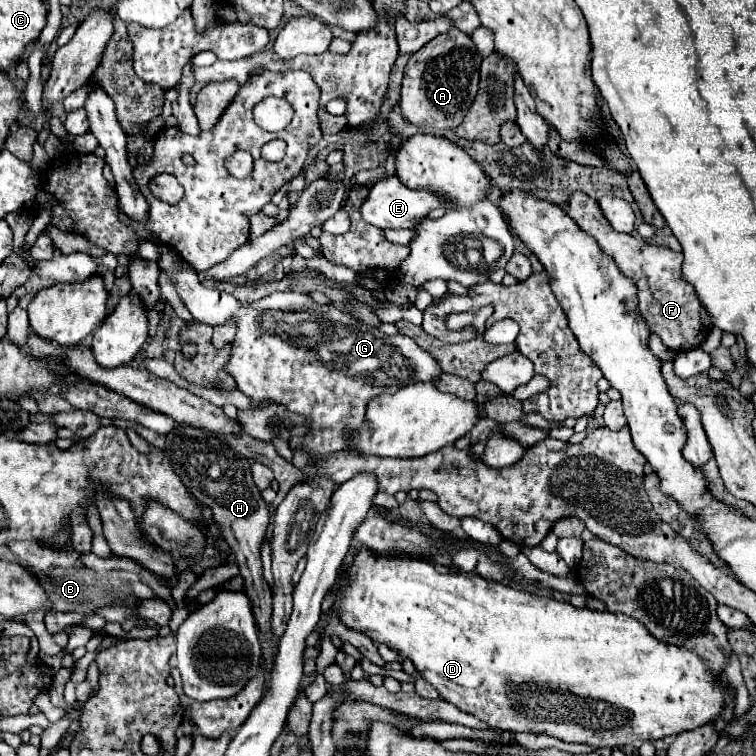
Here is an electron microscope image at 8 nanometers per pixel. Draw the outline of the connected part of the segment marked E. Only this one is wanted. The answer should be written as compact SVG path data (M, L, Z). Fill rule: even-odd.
M397 177L381 179L371 187L371 193L367 201L361 207L361 215L367 223L381 227L381 229L417 229L421 219L429 215L429 211L439 207L451 207L451 201L447 197L437 197L437 193L431 191L415 191L405 185Z

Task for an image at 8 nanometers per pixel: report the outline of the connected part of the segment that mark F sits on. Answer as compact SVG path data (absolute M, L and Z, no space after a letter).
M575 193L569 199L567 213L585 233L597 239L599 247L609 257L615 259L621 273L635 281L635 285L639 287L637 289L639 291L639 313L647 321L649 329L663 339L667 349L675 353L683 353L683 351L699 347L707 339L713 323L711 323L709 313L697 299L695 289L681 279L683 253L675 253L661 245L649 245L647 241L635 239L633 235L627 235L627 233L617 233L609 225L609 221L605 221L605 215L601 213L601 207L597 205L597 201L593 201L585 193Z

